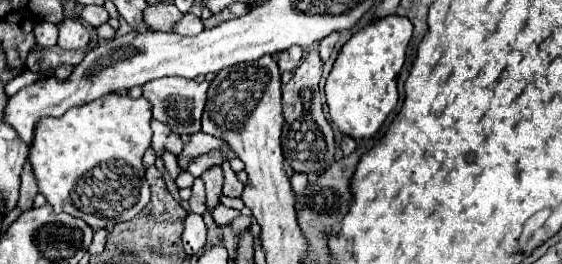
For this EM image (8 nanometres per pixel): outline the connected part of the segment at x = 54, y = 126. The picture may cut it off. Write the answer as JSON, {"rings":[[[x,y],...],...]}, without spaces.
{"rings":[[[110,94],[70,108],[62,118],[42,118],[36,126],[36,138],[30,146],[30,162],[38,180],[40,194],[46,196],[54,212],[68,212],[82,218],[94,230],[112,228],[118,222],[132,220],[150,200],[150,188],[144,180],[142,156],[150,146],[150,102],[146,98],[130,98],[126,94]]]}

